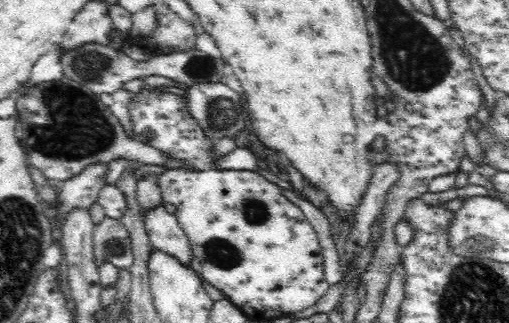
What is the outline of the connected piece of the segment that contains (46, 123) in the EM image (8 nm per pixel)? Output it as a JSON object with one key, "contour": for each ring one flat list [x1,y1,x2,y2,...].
{"contour":[[64,76,59,81,51,81,51,82,43,82,39,84,35,84,28,88,27,93,19,96,17,100,17,111,18,111,18,119,16,124,16,135,20,139,21,145,23,145,23,150,25,150,27,157,29,157,29,163,34,165,35,168,38,168,47,180,59,180,59,181,69,181,69,179,73,179,73,177,77,177,83,173,84,169,93,166,97,163,105,163,109,164,111,161,119,160,119,159,127,159,131,162,140,162,141,164,148,164,149,166,156,167,160,169,164,164,167,164,171,161,169,157,167,157,166,153,163,153,160,149,156,147,151,147,148,143,143,143,141,139,130,137,125,134,124,127,121,125,121,122,113,115,113,112,110,108,103,104,99,99,99,94,96,94,94,91,91,91,88,86,85,84,73,81,69,79,67,76]]}

